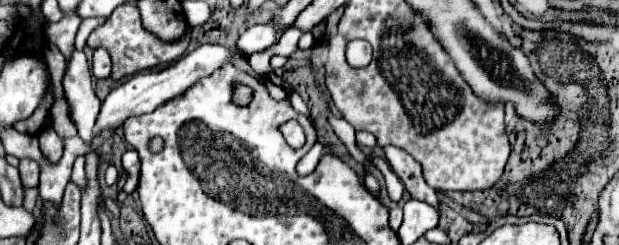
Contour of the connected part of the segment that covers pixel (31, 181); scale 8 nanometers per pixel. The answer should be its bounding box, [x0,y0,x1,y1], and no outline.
[19,159,39,187]

